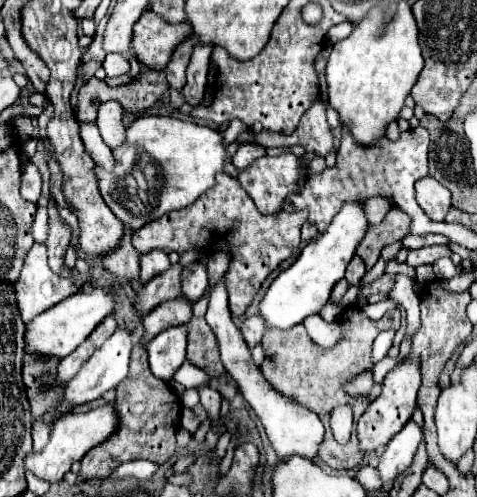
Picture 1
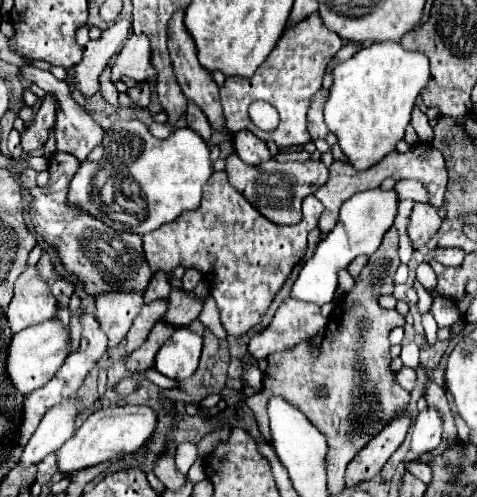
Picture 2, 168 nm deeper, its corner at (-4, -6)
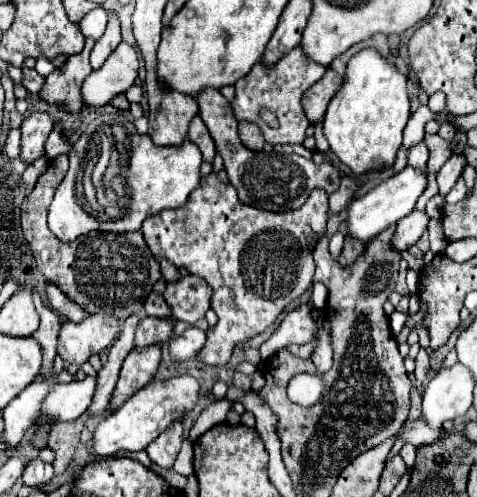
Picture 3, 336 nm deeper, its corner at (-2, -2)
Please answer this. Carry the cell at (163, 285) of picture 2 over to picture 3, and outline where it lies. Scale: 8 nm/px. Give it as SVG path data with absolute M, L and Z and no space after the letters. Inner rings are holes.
M150 293L146 303L144 303L144 311L148 317L158 317L158 319L172 319L172 313L170 313L170 307L164 303L164 297L162 295L156 295L156 293Z

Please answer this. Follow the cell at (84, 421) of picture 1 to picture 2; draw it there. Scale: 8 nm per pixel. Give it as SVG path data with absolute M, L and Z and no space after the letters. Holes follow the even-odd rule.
M122 405L122 407L104 407L94 411L82 427L74 433L72 439L68 439L58 451L58 471L60 473L74 473L84 467L104 463L104 461L116 461L124 455L140 451L152 437L156 429L156 413L150 407L140 405Z

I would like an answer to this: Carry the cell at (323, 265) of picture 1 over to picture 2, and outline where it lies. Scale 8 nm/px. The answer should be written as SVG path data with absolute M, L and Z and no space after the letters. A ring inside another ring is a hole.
M370 189L358 195L352 195L340 209L340 219L336 227L318 243L314 255L304 263L290 297L304 303L332 303L334 291L338 287L338 271L346 269L358 255L372 255L384 237L384 233L392 227L398 209L398 197L394 191Z

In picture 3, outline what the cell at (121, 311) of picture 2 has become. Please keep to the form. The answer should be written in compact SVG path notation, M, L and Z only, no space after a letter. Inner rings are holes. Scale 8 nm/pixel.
M88 315L76 327L64 323L58 335L58 355L68 365L82 365L92 355L108 349L120 335L120 321L106 315Z

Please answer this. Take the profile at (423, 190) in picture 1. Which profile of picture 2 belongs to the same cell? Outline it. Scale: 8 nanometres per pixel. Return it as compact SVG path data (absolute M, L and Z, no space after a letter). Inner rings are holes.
M414 203L408 225L408 235L412 239L414 249L426 245L438 233L440 225L442 225L442 217L438 213L438 207L430 203Z

